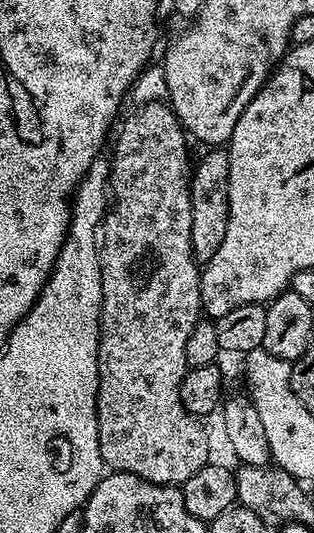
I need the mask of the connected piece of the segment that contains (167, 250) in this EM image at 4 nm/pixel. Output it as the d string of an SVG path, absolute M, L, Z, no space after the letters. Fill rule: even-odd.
M164 101L146 102L140 105L135 114L123 124L115 144L113 158L110 157L109 189L111 203L105 214L99 234L101 283L103 284L103 300L101 301L101 335L97 349L97 371L99 372L99 388L97 389L97 427L99 428L99 452L106 467L110 471L123 474L134 474L148 482L177 486L191 480L199 468L209 461L209 438L200 426L198 419L183 408L179 400L179 388L187 369L185 362L185 345L197 326L197 317L202 317L201 308L201 270L191 248L191 202L189 180L191 177L191 158L187 152L188 137L181 127L181 122Z

